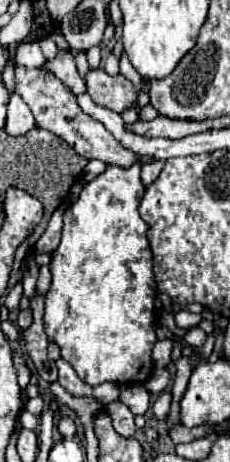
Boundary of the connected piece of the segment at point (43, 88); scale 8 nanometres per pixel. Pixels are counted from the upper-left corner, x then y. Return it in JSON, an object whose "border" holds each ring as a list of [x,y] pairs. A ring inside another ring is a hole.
{"border":[[[16,67],[16,93],[32,109],[38,127],[62,137],[78,155],[82,155],[86,159],[100,159],[106,165],[118,165],[124,169],[128,169],[130,165],[136,165],[136,163],[146,165],[146,163],[154,161],[152,157],[138,157],[138,153],[126,149],[118,139],[114,139],[114,135],[110,131],[106,131],[106,127],[100,121],[92,119],[78,107],[76,97],[70,91],[66,91],[64,85],[54,75],[42,71],[42,69]]]}

